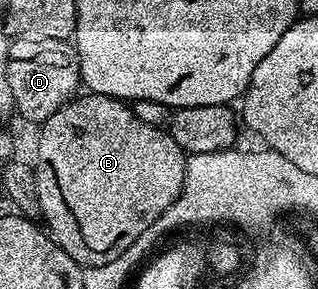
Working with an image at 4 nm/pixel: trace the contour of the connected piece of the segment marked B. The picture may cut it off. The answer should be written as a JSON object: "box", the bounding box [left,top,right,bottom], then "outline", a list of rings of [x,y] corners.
{"box":[33,92,188,267],"outline":[[[87,92],[53,112],[38,130],[39,147],[33,157],[33,169],[39,214],[56,244],[84,267],[117,260],[117,256],[181,196],[188,155],[164,127],[145,124],[126,101]]]}

